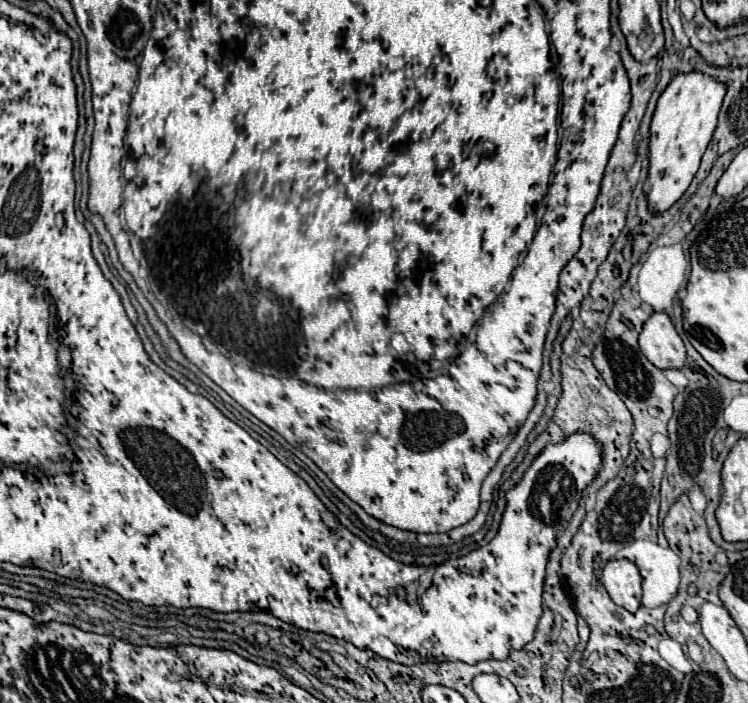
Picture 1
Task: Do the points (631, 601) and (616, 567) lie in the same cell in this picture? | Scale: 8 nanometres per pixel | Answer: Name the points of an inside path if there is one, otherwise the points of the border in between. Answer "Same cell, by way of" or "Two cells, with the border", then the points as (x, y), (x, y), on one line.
Same cell, by way of (629, 600)

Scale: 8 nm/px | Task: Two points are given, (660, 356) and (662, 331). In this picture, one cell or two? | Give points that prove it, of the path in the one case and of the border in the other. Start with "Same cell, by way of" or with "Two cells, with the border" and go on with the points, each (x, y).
Same cell, by way of (664, 345)

